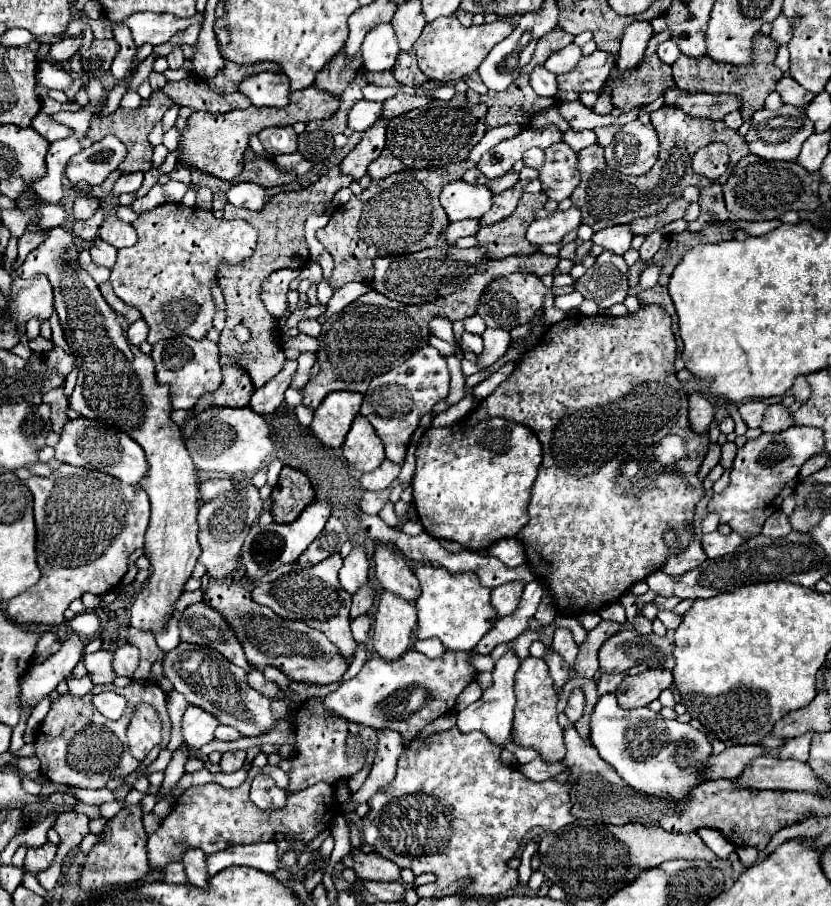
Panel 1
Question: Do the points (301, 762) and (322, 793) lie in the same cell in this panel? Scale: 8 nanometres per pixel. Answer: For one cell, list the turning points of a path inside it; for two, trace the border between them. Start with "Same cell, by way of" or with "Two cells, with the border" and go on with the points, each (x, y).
Two cells, with the border (253, 780), (249, 796), (256, 804), (256, 807), (263, 810), (285, 807), (289, 794), (312, 788), (316, 783), (324, 782), (334, 786)

